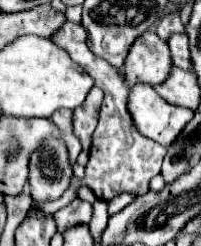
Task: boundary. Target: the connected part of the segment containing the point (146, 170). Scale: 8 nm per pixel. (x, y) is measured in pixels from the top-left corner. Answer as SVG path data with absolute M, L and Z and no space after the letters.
M65 21L61 31L57 31L57 35L49 37L53 43L57 43L57 47L65 49L69 53L69 57L79 63L81 67L85 67L85 71L89 71L89 75L95 79L97 87L101 87L105 91L105 99L101 105L101 115L99 115L99 125L93 133L93 145L89 151L89 163L85 167L85 179L83 181L73 181L71 189L65 191L65 195L57 201L45 203L39 209L47 211L47 213L57 213L61 207L65 207L73 197L75 197L75 189L79 185L87 185L99 199L113 199L119 193L135 193L135 195L143 195L149 191L149 181L161 171L161 161L167 153L165 147L161 147L159 143L143 137L135 127L133 121L129 117L127 111L127 87L121 79L121 75L117 73L115 67L109 67L109 63L105 63L105 59L97 57L89 47L87 47L87 35L85 29L81 25L75 25L71 21Z

